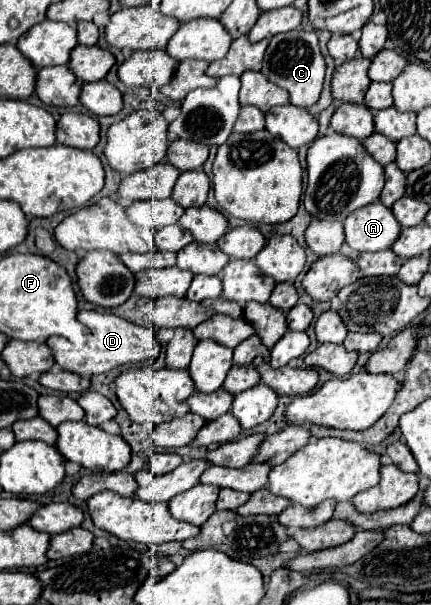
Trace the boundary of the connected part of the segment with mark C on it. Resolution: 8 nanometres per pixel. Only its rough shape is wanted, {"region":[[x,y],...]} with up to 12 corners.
{"region":[[314,32],[272,36],[262,64],[290,104],[318,102],[326,62]]}

